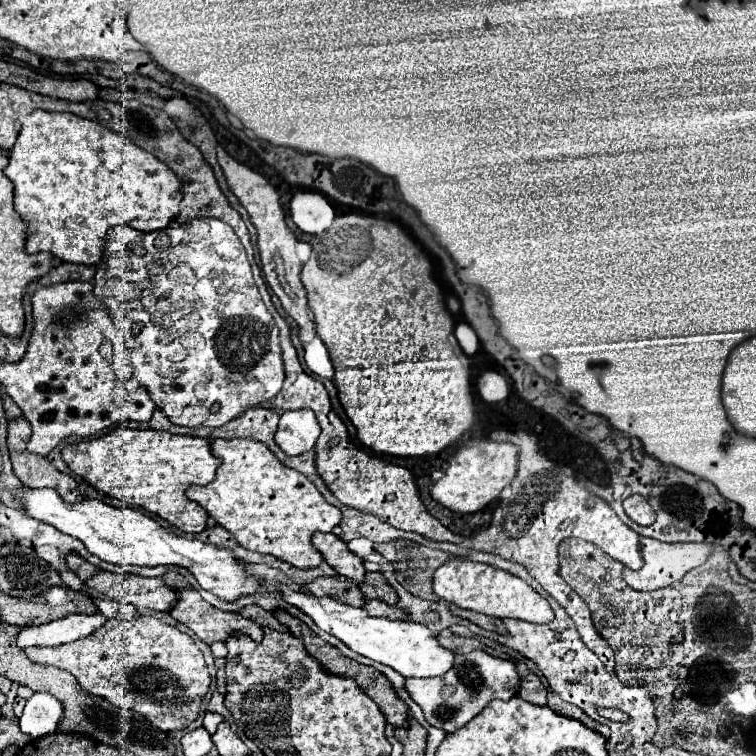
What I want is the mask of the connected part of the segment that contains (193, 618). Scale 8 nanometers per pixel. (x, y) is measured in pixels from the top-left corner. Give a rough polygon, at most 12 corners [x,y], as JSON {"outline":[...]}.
{"outline":[[183,600],[171,616],[205,644],[233,634],[263,640],[263,628],[205,600]]}

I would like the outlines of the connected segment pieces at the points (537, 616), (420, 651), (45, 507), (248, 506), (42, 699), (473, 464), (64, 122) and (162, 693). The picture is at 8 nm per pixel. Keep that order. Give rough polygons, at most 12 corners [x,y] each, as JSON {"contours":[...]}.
{"contours":[[[451,558],[433,592],[449,604],[531,624],[553,620],[527,582]],[[279,592],[353,652],[405,678],[441,676],[453,652],[423,624],[327,596]],[[55,490],[19,492],[23,512],[101,560],[181,566],[223,602],[261,580],[231,550],[175,536],[147,514]],[[251,438],[223,460],[201,504],[247,550],[297,568],[341,510]],[[49,692],[27,700],[19,726],[31,738],[57,732],[61,702]],[[489,438],[461,446],[431,496],[473,514],[515,478],[519,448]],[[35,110],[5,176],[27,252],[97,266],[181,180],[99,122]],[[153,616],[31,646],[163,732],[199,716],[203,654]]]}

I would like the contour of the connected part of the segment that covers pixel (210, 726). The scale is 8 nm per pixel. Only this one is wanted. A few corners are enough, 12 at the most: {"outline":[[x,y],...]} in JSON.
{"outline":[[207,712],[203,728],[209,734],[217,732],[223,716]]}

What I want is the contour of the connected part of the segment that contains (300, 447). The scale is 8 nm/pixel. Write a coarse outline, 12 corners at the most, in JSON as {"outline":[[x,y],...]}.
{"outline":[[287,410],[275,442],[289,456],[315,448],[321,426],[311,410]]}

